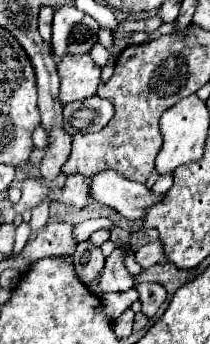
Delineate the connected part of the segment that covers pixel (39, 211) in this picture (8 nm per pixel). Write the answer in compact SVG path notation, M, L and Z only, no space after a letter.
M44 201L36 209L32 209L32 219L28 223L32 231L38 231L38 229L42 229L48 223L48 207L50 207L48 201Z

